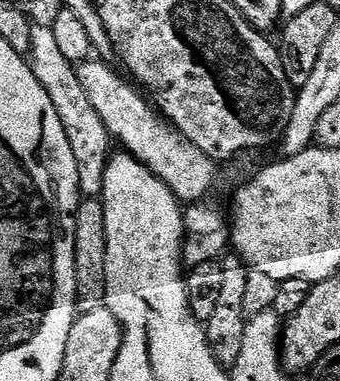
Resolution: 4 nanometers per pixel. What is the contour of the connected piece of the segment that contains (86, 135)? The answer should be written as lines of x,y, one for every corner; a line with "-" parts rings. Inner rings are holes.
34,26
27,62
39,85
43,85
47,97
51,97
51,105
55,105
55,113
59,113
59,121
63,121
63,133
67,133
67,141
71,141
71,153
75,157
76,169
79,170
82,194
87,197
100,196
105,167
111,158
111,136
107,125
103,125
103,117
99,117
99,113
95,113
95,105
91,105
91,97
87,97
83,81
79,81
76,66
67,57
63,57
52,26

